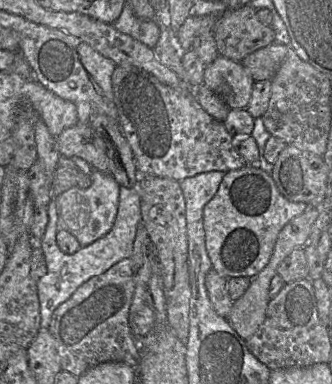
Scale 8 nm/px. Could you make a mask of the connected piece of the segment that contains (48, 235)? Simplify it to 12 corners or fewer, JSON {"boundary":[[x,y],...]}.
{"boundary":[[120,186],[112,229],[66,254],[55,199],[37,242],[41,329],[92,277],[131,258],[142,222],[137,187]]}

